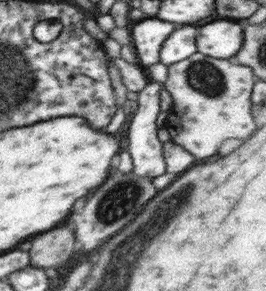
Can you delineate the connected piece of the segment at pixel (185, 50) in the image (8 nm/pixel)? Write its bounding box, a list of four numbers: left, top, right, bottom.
[160,26,198,66]

